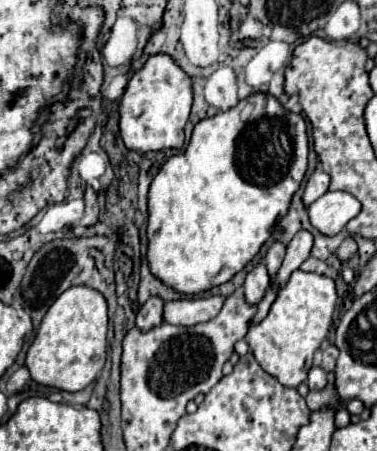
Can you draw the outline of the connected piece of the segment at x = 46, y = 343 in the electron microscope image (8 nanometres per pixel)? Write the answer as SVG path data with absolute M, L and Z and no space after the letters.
M78 285L66 289L48 309L34 343L26 353L30 377L46 387L62 391L82 391L88 387L106 363L106 331L108 331L106 299L90 287Z

